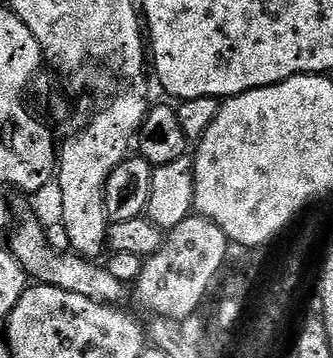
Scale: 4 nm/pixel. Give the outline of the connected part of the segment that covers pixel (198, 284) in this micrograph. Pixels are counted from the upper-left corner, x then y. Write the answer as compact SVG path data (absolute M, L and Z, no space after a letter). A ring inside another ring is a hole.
M201 215L184 219L184 223L165 234L161 247L143 260L142 269L132 285L133 296L135 293L139 303L151 309L151 314L187 319L201 307L210 284L219 280L218 272L226 261L226 248L226 236L216 223Z

